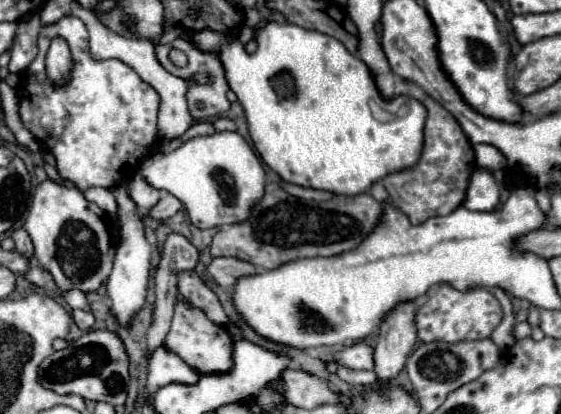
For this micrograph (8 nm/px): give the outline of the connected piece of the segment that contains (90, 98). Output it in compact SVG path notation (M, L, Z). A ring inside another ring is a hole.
M64 16L54 24L46 24L38 37L38 56L28 66L28 72L22 80L22 88L18 96L20 98L20 118L24 126L40 140L44 142L50 152L54 154L58 162L58 174L62 178L72 180L80 190L86 190L90 186L102 186L102 188L114 188L124 178L130 180L142 158L150 154L150 146L156 140L156 114L160 96L158 92L142 82L142 78L124 62L120 60L94 60L88 52L88 30L80 18ZM54 36L64 36L64 40L70 46L72 60L74 60L74 72L76 72L76 90L54 90L52 80L48 78L44 70L44 56L48 50L48 44Z

